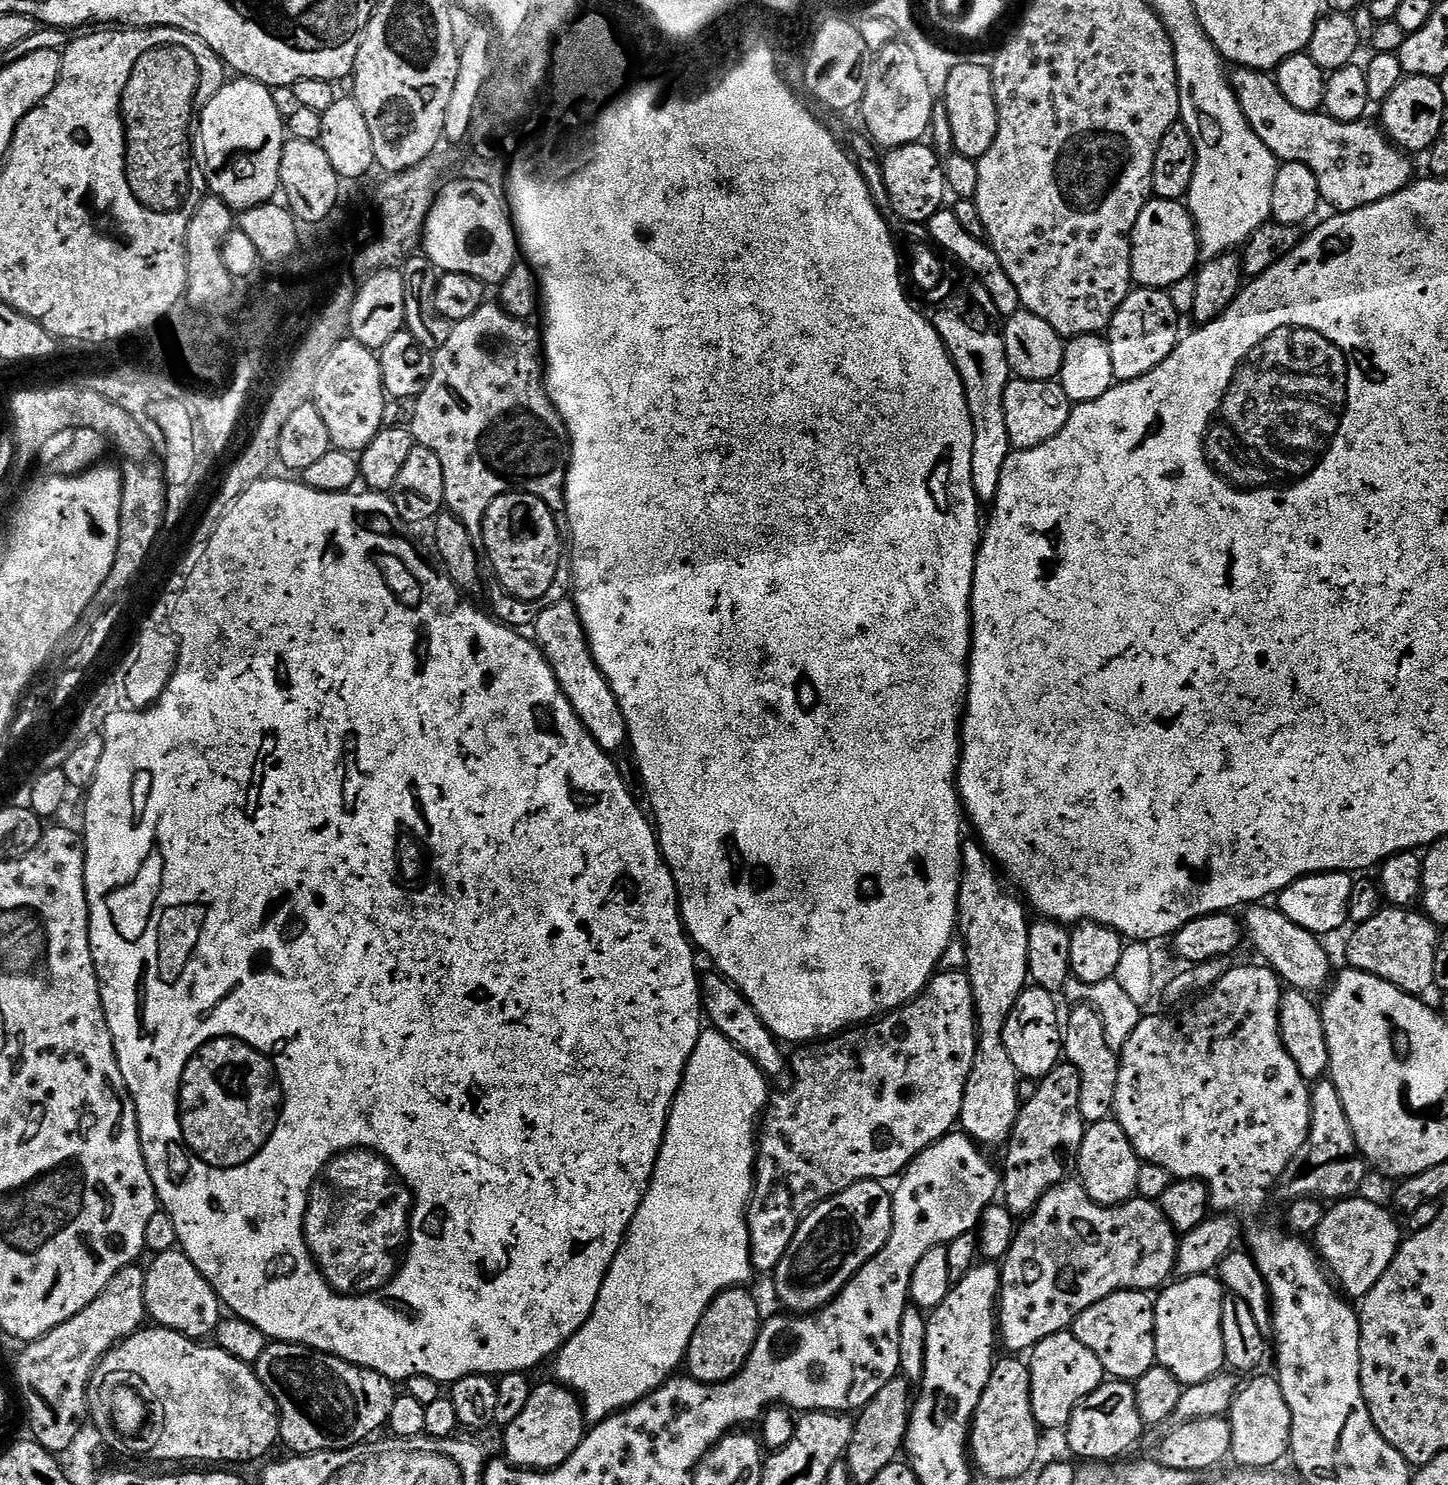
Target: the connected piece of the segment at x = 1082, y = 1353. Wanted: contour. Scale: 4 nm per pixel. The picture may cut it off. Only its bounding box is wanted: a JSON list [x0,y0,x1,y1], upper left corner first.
[1030,1330,1106,1429]

